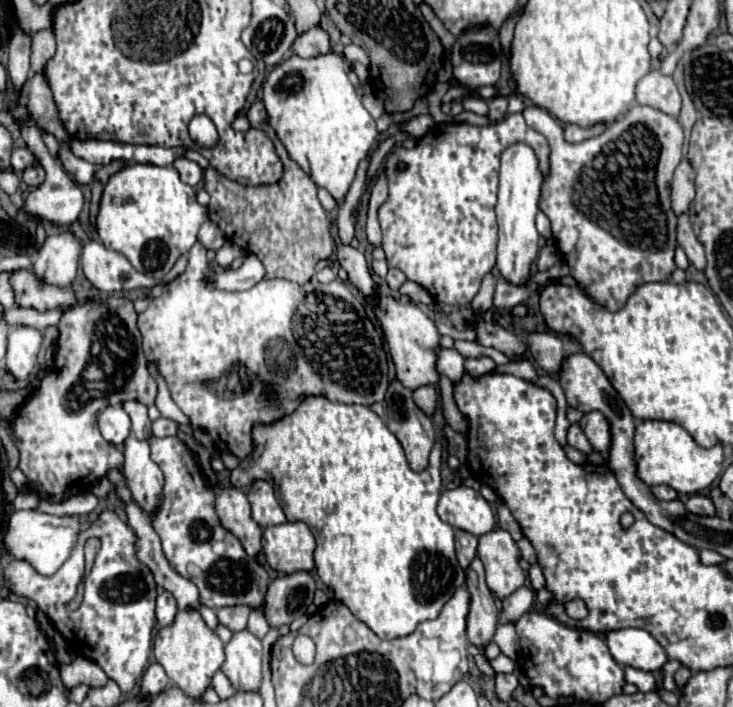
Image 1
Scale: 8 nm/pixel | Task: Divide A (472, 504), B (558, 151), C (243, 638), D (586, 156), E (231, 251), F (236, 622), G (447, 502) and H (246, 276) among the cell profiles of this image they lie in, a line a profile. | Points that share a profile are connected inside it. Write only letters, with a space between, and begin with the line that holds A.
A G
B D
C
E
F
H

